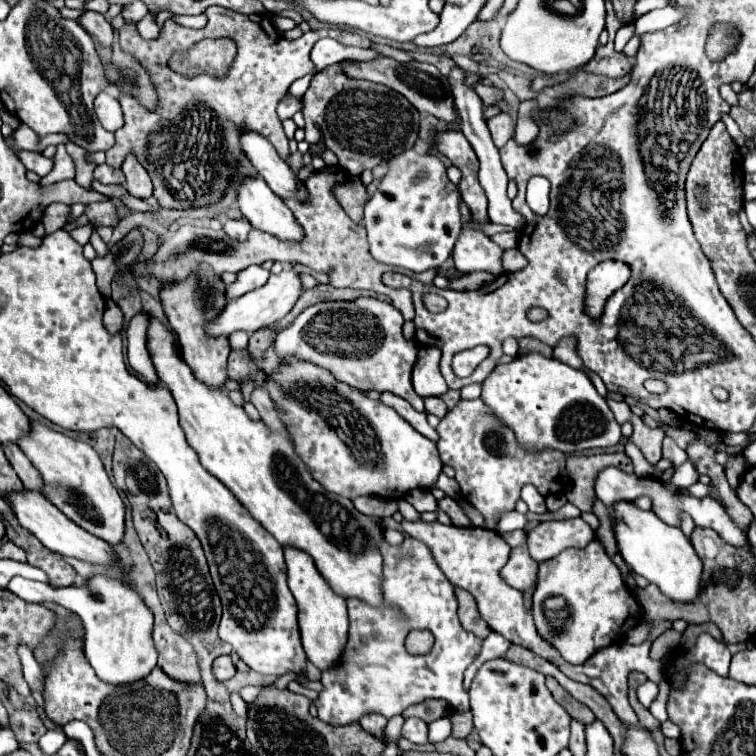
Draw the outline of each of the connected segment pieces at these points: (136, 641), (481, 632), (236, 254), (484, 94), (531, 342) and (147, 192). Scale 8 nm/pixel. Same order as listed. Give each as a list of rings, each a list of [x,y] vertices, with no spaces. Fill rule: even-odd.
[[[98,574],[92,576],[84,586],[54,588],[44,582],[34,582],[22,576],[14,576],[6,588],[24,602],[40,604],[50,600],[78,614],[86,626],[84,652],[90,666],[100,676],[100,680],[110,684],[130,684],[148,676],[148,672],[156,666],[158,650],[152,640],[154,614],[128,582]]]
[[[456,588],[456,598],[458,598],[458,616],[460,616],[462,626],[468,632],[472,632],[474,636],[486,640],[486,636],[490,634],[490,628],[482,620],[482,616],[478,614],[476,604],[474,604],[474,598],[466,590],[462,590],[462,588]]]
[[[326,166],[302,182],[308,192],[306,200],[284,198],[296,222],[304,228],[304,238],[300,242],[278,240],[276,236],[270,236],[268,232],[252,230],[250,236],[246,238],[246,244],[242,244],[238,240],[230,240],[224,230],[216,232],[210,228],[198,228],[198,226],[186,224],[186,226],[180,226],[172,238],[160,244],[150,264],[136,264],[134,274],[140,274],[140,270],[142,272],[150,270],[152,278],[156,278],[160,284],[168,284],[168,282],[184,280],[188,274],[196,272],[198,264],[202,262],[208,262],[214,268],[214,272],[222,274],[222,272],[240,272],[252,264],[276,260],[276,262],[304,264],[312,268],[314,272],[324,272],[330,276],[330,284],[334,288],[372,290],[372,292],[388,296],[390,288],[382,284],[382,274],[394,272],[394,268],[390,268],[388,264],[378,264],[370,256],[366,228],[360,224],[354,224],[332,194],[332,188],[338,184],[344,184],[346,180],[348,180],[348,172],[342,166]]]
[[[476,82],[474,88],[486,106],[492,106],[496,100],[502,100],[502,92],[496,86],[484,86],[484,84]]]
[[[523,338],[519,341],[519,346],[525,345],[524,352],[522,352],[521,347],[521,354],[522,353],[528,353],[528,352],[540,352],[541,354],[544,354],[544,356],[550,358],[553,355],[553,349],[547,346],[546,344],[533,339],[533,338]]]
[[[130,152],[122,164],[122,172],[126,174],[126,190],[134,196],[134,198],[148,198],[152,196],[152,182],[148,172],[142,168],[142,164],[138,162],[136,154]]]

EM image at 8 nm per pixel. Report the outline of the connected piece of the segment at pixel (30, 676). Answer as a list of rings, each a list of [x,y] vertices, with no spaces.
[[[20,644],[18,646],[18,656],[20,656],[20,662],[22,662],[22,670],[24,670],[26,682],[34,690],[42,692],[42,670],[40,670],[40,664],[36,662],[36,658],[32,656],[32,650],[26,644]]]

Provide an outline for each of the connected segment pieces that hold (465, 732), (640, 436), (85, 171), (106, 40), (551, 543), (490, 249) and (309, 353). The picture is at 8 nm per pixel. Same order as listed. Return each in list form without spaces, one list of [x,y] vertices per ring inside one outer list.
[[[450,708],[452,712],[446,714],[446,718],[450,718],[452,722],[452,738],[468,738],[474,730],[474,724],[472,724],[472,714],[466,712],[466,714],[458,714],[454,708]]]
[[[606,398],[606,402],[608,402],[610,410],[614,410],[616,420],[618,420],[618,410],[624,410],[626,420],[630,420],[630,422],[634,424],[634,432],[632,432],[632,436],[628,438],[628,442],[636,444],[636,446],[642,450],[644,458],[646,458],[650,464],[658,464],[658,460],[662,458],[662,438],[664,438],[664,430],[660,430],[660,428],[648,428],[636,414],[630,412],[630,408],[628,408],[626,402],[616,402],[616,400],[610,400],[610,398]]]
[[[72,142],[66,144],[66,150],[68,150],[68,154],[74,158],[74,164],[76,164],[76,182],[78,182],[80,186],[84,186],[84,188],[90,188],[92,172],[94,172],[94,168],[96,168],[96,164],[94,164],[94,162],[88,162],[86,150],[80,148],[80,146],[76,146],[76,144],[72,144]]]
[[[86,12],[78,22],[82,24],[82,28],[88,34],[94,34],[104,46],[112,46],[112,42],[114,42],[114,30],[112,30],[110,22],[102,14],[98,14],[98,12]]]
[[[582,518],[542,522],[528,530],[528,550],[536,562],[558,556],[566,548],[586,548],[594,540],[592,528]]]
[[[462,226],[458,242],[454,246],[452,258],[460,272],[490,272],[498,274],[502,270],[502,248],[490,240],[480,228]]]
[[[360,296],[354,302],[320,302],[306,308],[288,328],[284,328],[276,338],[276,354],[284,356],[298,356],[302,360],[314,362],[326,370],[330,370],[340,382],[350,384],[356,390],[378,390],[378,392],[392,392],[404,400],[408,400],[414,410],[424,412],[424,400],[414,392],[410,384],[410,372],[416,360],[416,342],[406,340],[402,334],[404,318],[398,308],[390,302],[382,302],[374,296]]]

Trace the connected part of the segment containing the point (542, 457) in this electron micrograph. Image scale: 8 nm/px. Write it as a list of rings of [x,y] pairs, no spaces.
[[[480,398],[458,400],[446,418],[440,420],[436,430],[440,434],[438,452],[442,464],[456,470],[462,498],[480,510],[488,530],[496,530],[500,514],[514,510],[524,484],[536,486],[542,496],[562,494],[566,490],[564,454],[550,448],[546,452],[522,452],[518,440],[514,440],[514,432],[510,432],[500,420],[494,420]]]

